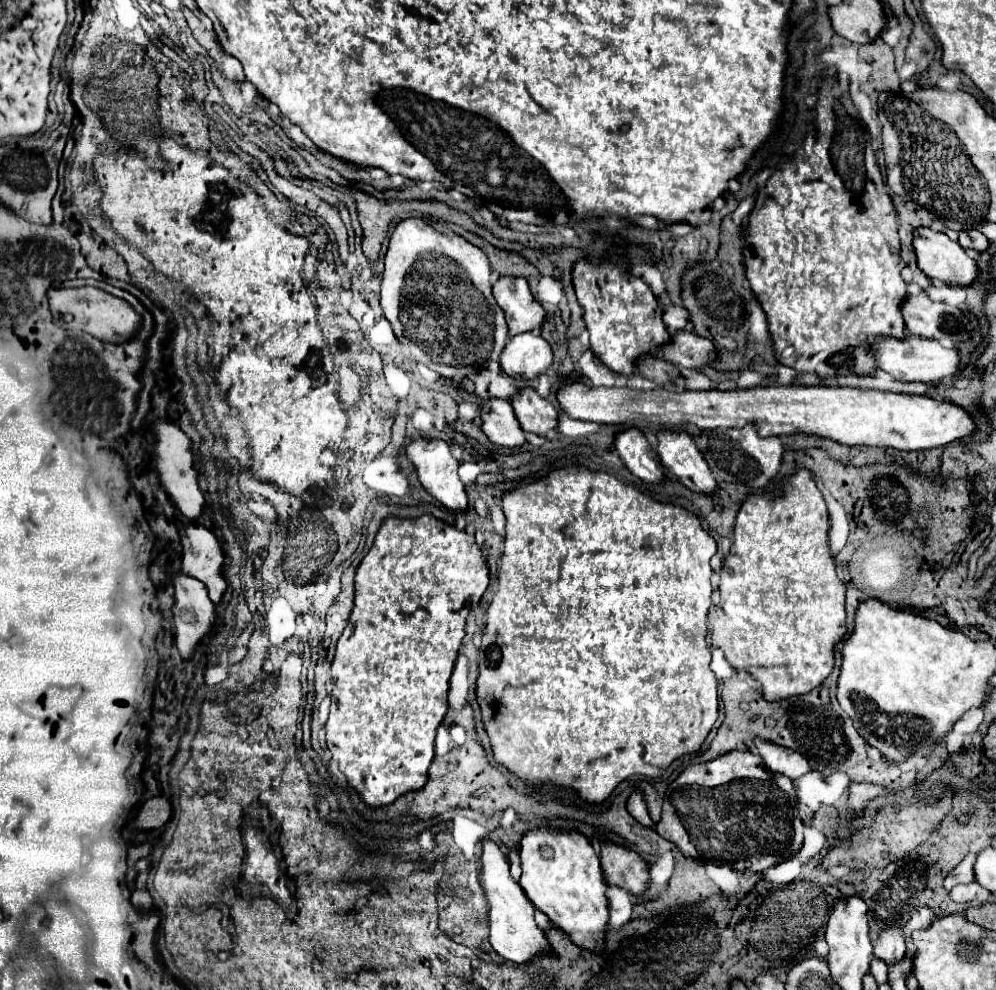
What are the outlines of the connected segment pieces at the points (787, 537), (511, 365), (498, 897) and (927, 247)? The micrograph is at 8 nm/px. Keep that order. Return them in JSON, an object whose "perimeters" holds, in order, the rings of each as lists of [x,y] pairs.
{"perimeters":[[[[799,468],[775,496],[749,496],[737,512],[731,552],[720,570],[719,604],[711,642],[721,648],[735,670],[745,670],[761,684],[767,702],[803,696],[831,674],[835,644],[847,634],[845,586],[837,578],[829,550],[827,504],[805,468]]],[[[539,332],[517,334],[507,342],[499,364],[503,372],[511,378],[533,380],[551,368],[551,346]]],[[[483,840],[483,858],[481,858],[481,876],[479,884],[489,904],[489,942],[497,950],[499,956],[511,960],[515,964],[529,964],[539,956],[555,954],[553,946],[545,938],[543,930],[535,922],[535,908],[525,896],[523,888],[513,882],[509,872],[509,862],[499,850],[499,846],[491,840]]],[[[917,228],[913,248],[917,252],[919,268],[931,278],[943,284],[973,286],[979,276],[977,262],[953,242],[949,236],[933,232],[931,228]]]]}

